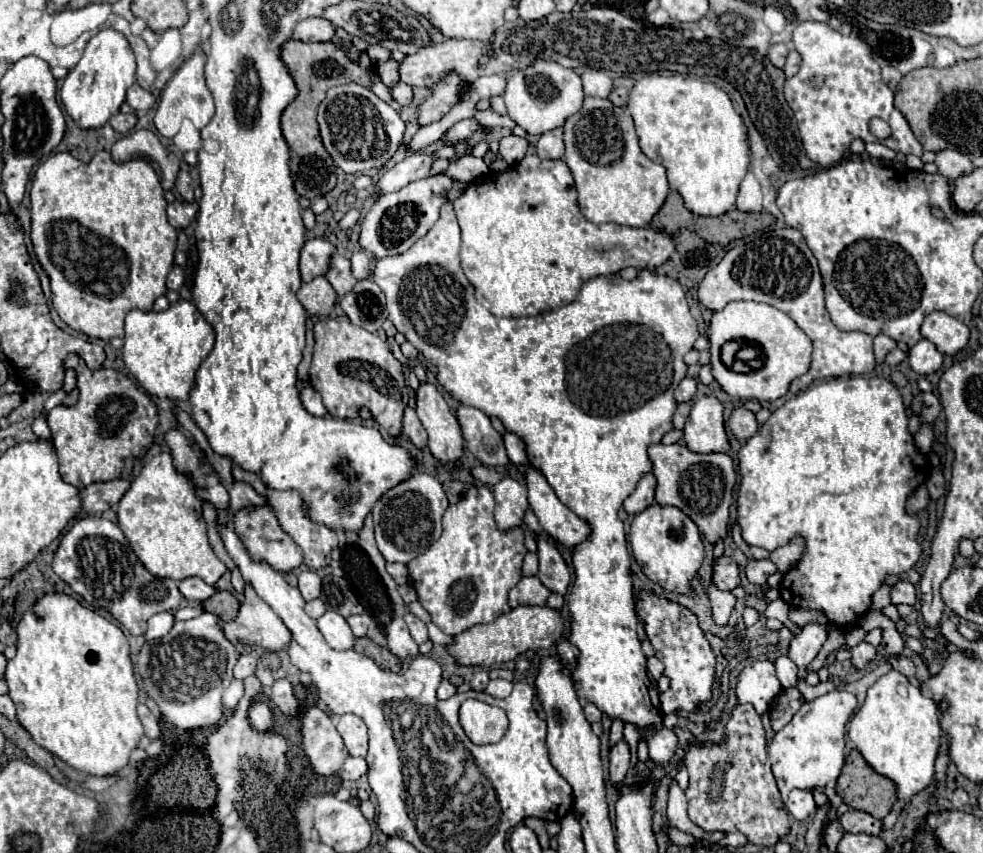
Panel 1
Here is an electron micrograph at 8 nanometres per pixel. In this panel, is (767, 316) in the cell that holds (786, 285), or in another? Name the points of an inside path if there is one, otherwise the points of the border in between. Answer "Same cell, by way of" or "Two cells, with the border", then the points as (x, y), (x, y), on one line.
Two cells, with the border (730, 304), (741, 300), (767, 303), (786, 313), (804, 333)

